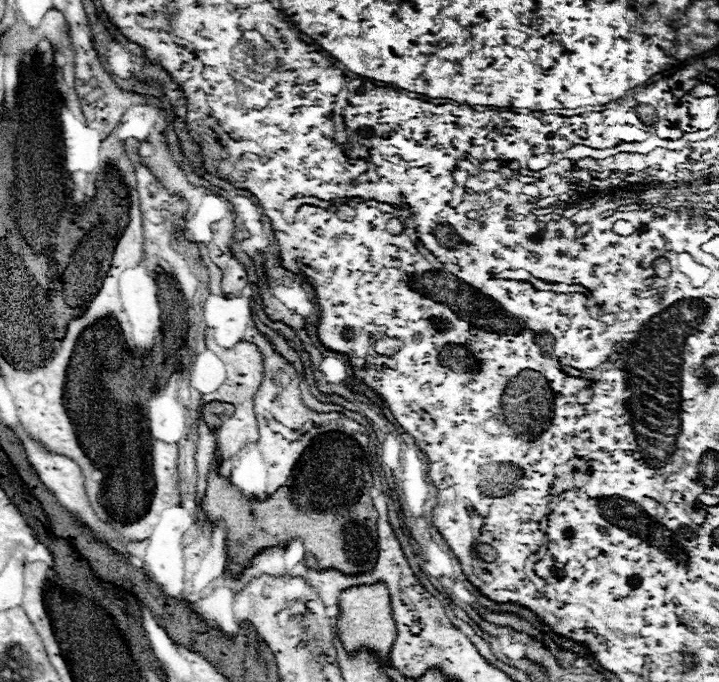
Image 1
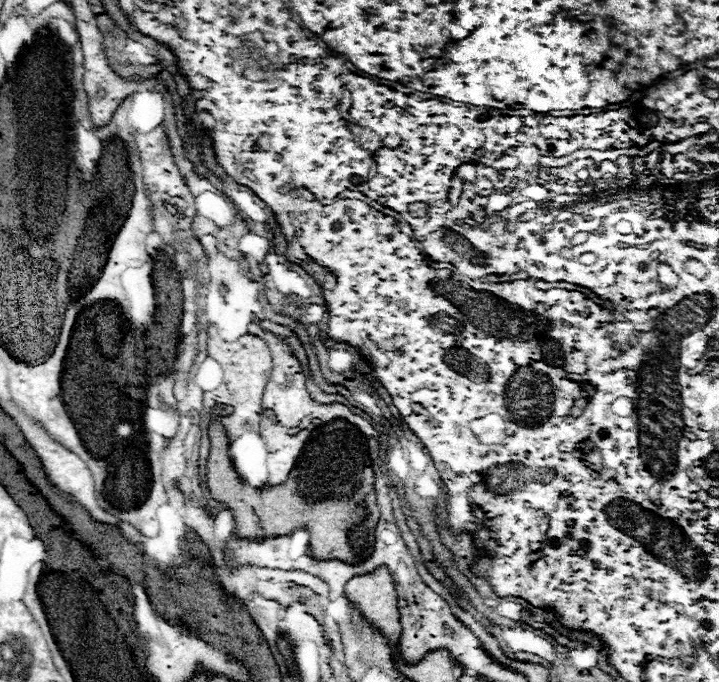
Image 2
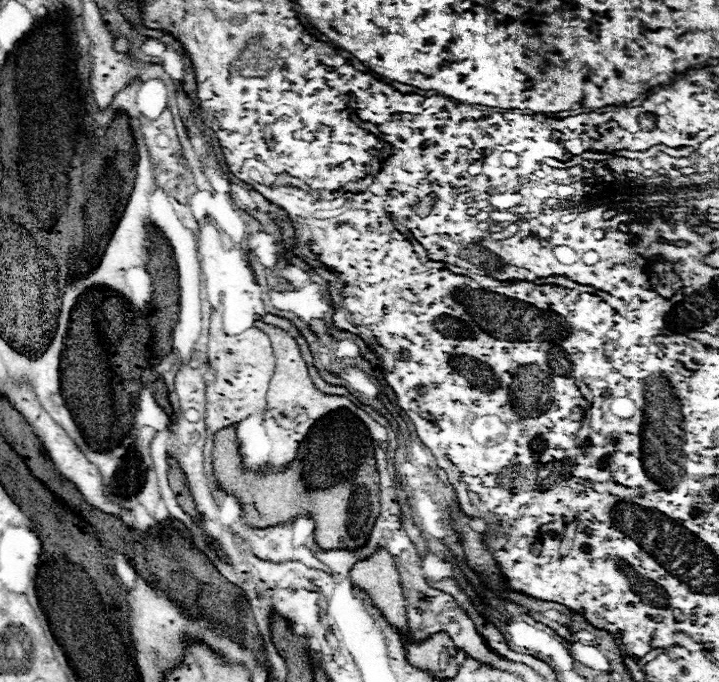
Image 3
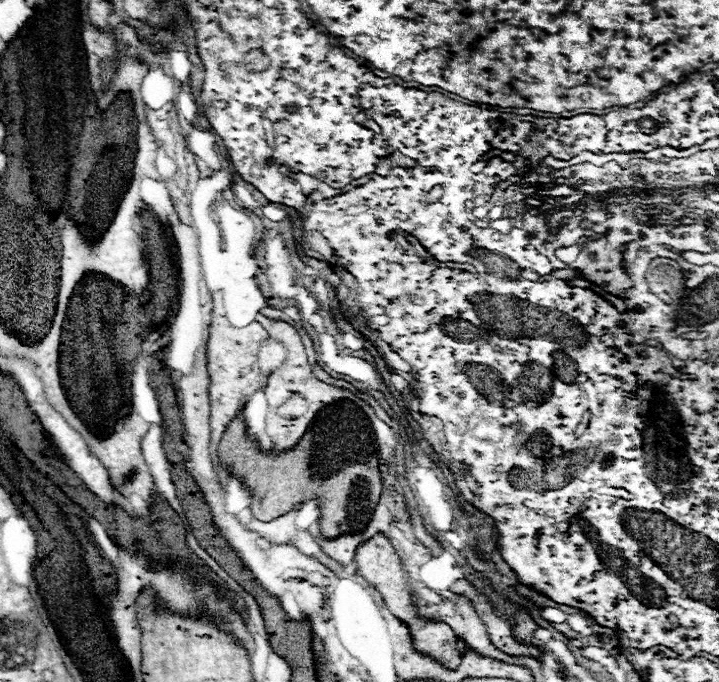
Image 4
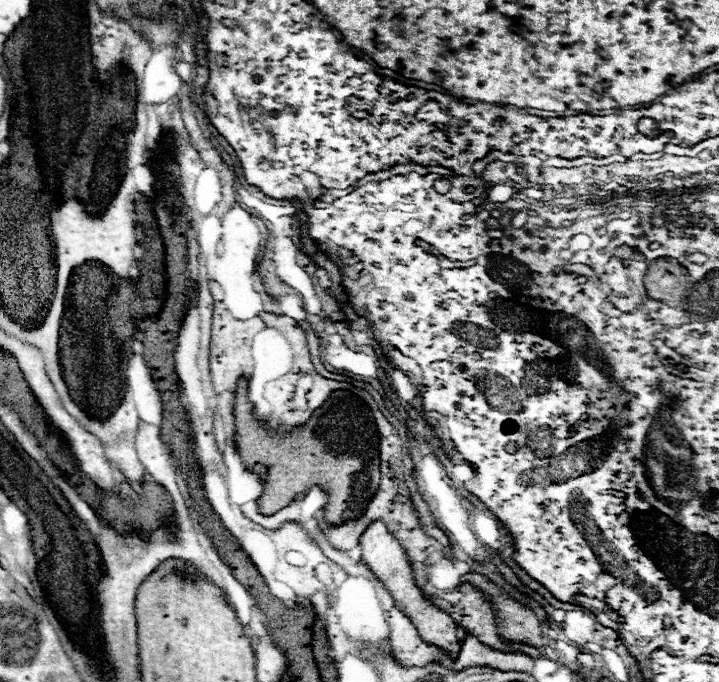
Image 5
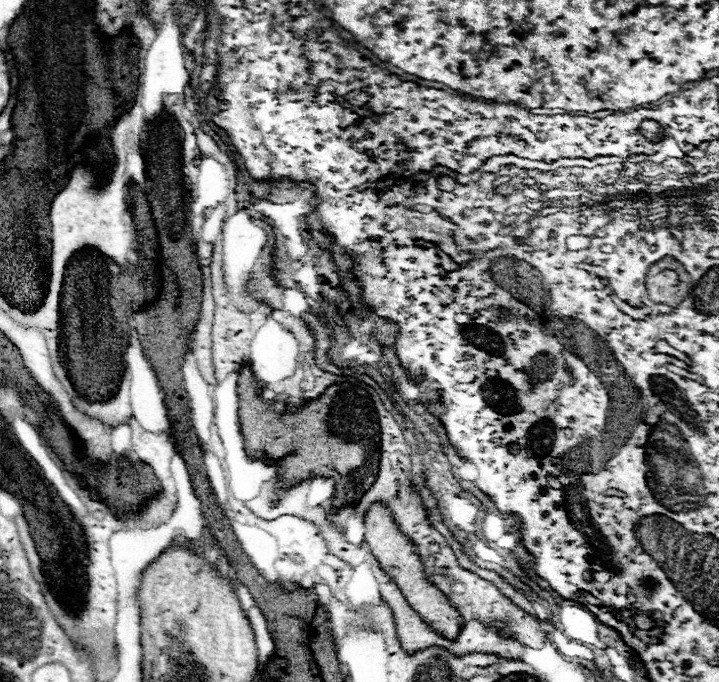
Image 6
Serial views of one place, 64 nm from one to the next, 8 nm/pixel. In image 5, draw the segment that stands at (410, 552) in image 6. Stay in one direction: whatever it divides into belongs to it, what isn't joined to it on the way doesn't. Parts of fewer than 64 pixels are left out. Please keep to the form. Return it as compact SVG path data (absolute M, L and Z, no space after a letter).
M374 522L360 538L360 548L362 548L362 562L366 562L372 570L372 574L384 582L384 586L388 588L388 592L392 594L392 598L396 600L396 606L412 620L412 624L416 626L420 638L428 644L434 644L438 648L442 648L452 660L458 658L460 646L462 646L462 638L460 632L456 628L456 624L452 622L452 618L442 612L436 610L426 598L424 594L418 590L418 586L414 584L414 576L412 576L412 568L406 560L404 550L400 548L400 544L394 540L394 536L386 530L386 526L382 522Z

